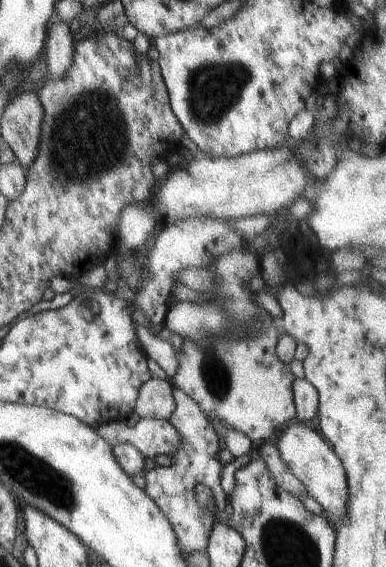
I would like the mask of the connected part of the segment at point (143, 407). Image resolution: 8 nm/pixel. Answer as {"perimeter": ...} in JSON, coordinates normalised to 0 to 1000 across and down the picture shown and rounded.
{"perimeter":[[[391,667],[360,684],[347,727],[370,739],[435,741],[456,720],[448,688],[438,668]]]}

